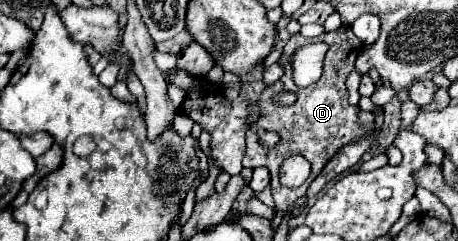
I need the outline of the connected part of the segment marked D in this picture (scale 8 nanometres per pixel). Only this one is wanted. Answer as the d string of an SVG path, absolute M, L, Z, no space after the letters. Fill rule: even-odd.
M341 26L339 30L335 32L325 32L317 38L303 38L301 34L295 34L289 38L289 42L285 44L285 50L283 50L283 56L281 56L281 64L271 64L269 68L265 68L265 84L273 84L277 82L281 76L281 88L287 90L287 92L295 92L297 94L297 100L295 104L287 106L285 112L275 112L275 102L271 100L271 96L275 94L275 88L267 88L263 94L261 94L261 116L255 118L253 122L253 130L249 130L247 134L247 152L245 152L245 158L243 158L243 166L265 166L269 172L271 172L271 188L273 188L273 198L275 198L275 212L279 210L287 210L295 204L297 198L305 196L309 184L313 182L313 178L325 168L325 164L349 142L353 142L355 138L361 138L365 136L369 130L365 130L359 122L359 108L357 106L351 106L349 104L349 92L347 92L347 86L345 86L345 80L347 80L347 74L353 70L355 66L355 60L361 52L363 44L361 40L351 32L349 26ZM315 42L325 42L329 46L327 54L325 54L325 60L323 60L323 76L319 78L319 82L307 86L307 88L299 88L295 86L293 82L293 70L291 70L291 60L297 46L303 46L303 44L315 44ZM263 128L267 132L277 132L281 142L277 144L277 148L273 150L267 150L261 146L259 142L259 136L257 136L257 130ZM289 156L303 156L305 160L311 162L311 176L305 180L303 186L295 188L295 190L289 190L287 186L283 186L279 182L279 168L283 164L283 160L287 160Z

